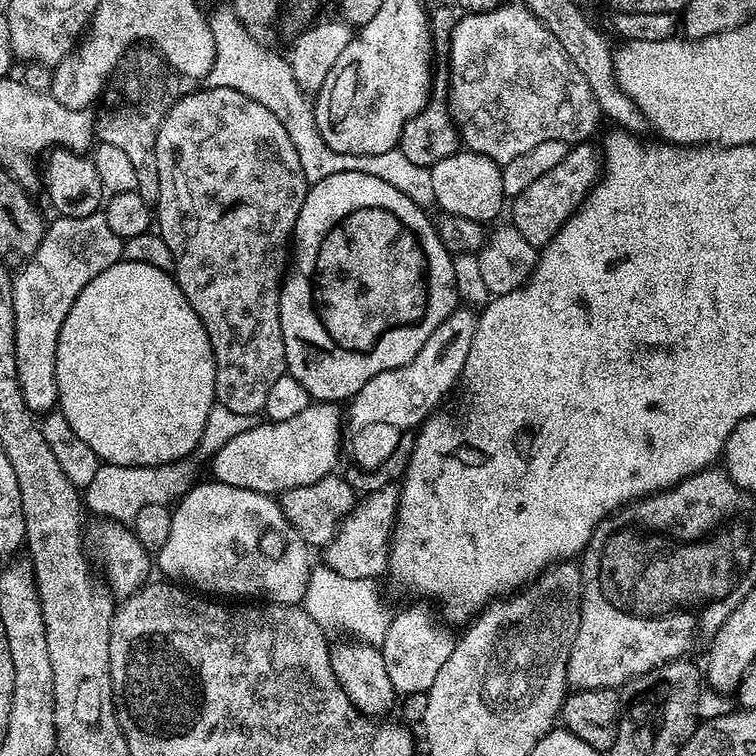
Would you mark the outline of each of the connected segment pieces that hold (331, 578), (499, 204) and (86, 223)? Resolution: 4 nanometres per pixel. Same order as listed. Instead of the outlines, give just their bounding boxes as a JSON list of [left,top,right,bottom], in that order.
[[302,564,392,645],[431,150,506,222],[12,212,124,414]]

